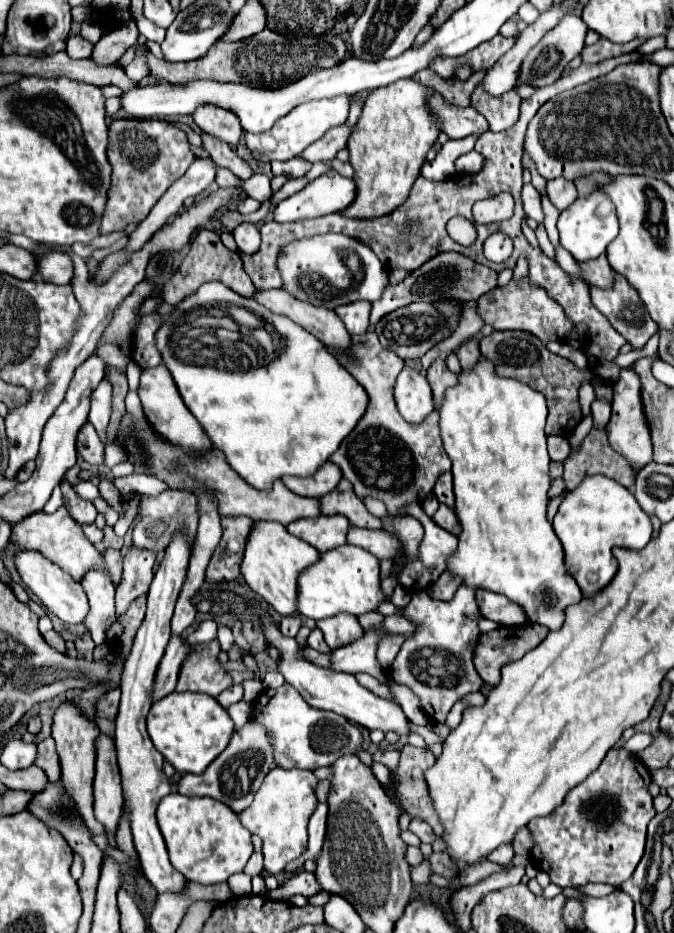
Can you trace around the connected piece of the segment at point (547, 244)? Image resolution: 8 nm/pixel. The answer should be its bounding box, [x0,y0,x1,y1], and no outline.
[535,224,556,260]

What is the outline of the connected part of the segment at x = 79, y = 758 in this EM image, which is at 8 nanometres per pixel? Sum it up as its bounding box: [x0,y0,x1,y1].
[52,700,104,834]

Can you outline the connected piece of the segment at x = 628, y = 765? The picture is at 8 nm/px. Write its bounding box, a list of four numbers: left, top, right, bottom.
[528,748,656,888]

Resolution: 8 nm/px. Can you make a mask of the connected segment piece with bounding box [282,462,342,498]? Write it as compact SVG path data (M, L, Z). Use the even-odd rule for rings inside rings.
M326 462L326 464L320 466L320 470L314 476L308 476L308 478L286 476L282 482L284 482L284 486L288 490L292 490L298 496L318 498L318 496L324 496L330 490L334 490L336 484L340 482L340 478L342 478L340 468L336 464L332 464L332 462Z

